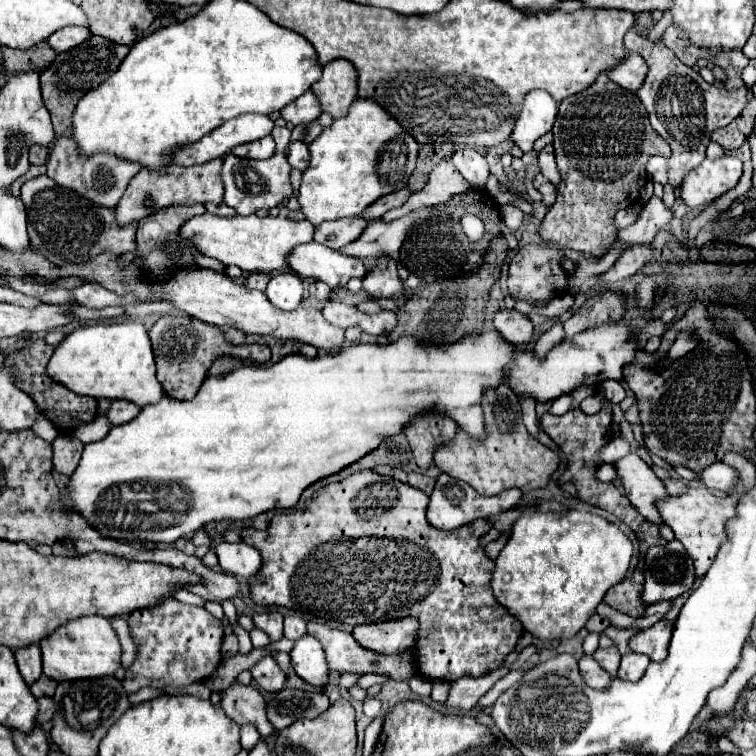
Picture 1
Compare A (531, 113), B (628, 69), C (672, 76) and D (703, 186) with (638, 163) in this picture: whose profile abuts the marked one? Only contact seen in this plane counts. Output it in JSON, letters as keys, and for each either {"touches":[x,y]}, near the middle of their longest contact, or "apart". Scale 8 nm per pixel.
{"A":{"touches":[555,117]},"B":{"touches":[619,84]},"C":{"touches":[653,127]},"D":"apart"}

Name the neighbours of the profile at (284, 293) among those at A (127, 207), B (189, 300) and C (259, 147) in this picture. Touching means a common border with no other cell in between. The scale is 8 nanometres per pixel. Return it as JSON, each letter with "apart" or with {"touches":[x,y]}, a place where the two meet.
{"A":"apart","B":{"touches":[279,307]},"C":"apart"}

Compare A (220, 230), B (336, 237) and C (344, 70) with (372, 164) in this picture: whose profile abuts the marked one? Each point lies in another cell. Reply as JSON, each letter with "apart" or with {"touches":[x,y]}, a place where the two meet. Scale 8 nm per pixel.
{"A":{"touches":[308,220]},"B":{"touches":[337,219]},"C":{"touches":[348,110]}}

